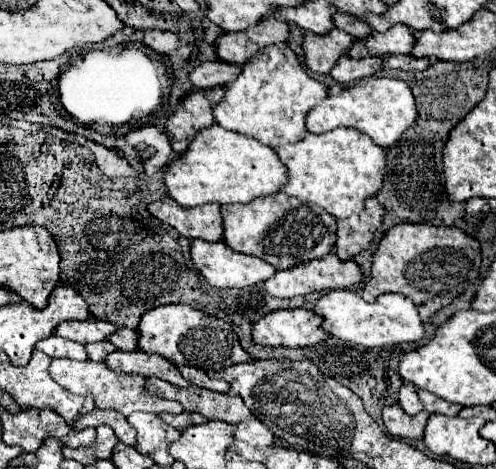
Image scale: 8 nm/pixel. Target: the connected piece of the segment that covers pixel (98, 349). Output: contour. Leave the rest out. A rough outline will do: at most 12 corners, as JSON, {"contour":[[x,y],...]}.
{"contour":[[110,341],[86,345],[92,361],[104,361],[116,347]]}

